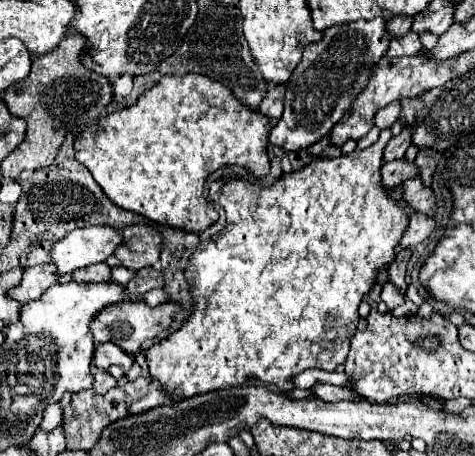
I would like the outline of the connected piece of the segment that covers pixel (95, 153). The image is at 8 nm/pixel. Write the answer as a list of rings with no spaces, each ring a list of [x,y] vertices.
[[[190,73],[186,77],[170,77],[170,75],[166,75],[166,77],[160,79],[158,85],[154,85],[150,91],[142,93],[132,107],[126,107],[122,111],[110,113],[108,117],[100,119],[96,123],[96,131],[84,133],[84,137],[78,135],[74,139],[74,151],[76,151],[76,161],[80,161],[92,173],[94,181],[100,183],[102,191],[106,193],[108,199],[112,199],[114,205],[118,205],[118,207],[122,207],[126,211],[138,213],[138,215],[142,215],[142,217],[146,217],[146,219],[150,219],[150,221],[154,221],[158,225],[166,225],[166,227],[172,227],[172,229],[182,229],[182,231],[188,231],[188,233],[198,233],[198,231],[208,229],[216,221],[216,211],[214,211],[214,207],[204,197],[204,183],[206,183],[208,175],[214,173],[216,169],[226,167],[226,165],[240,165],[240,167],[248,169],[248,173],[252,177],[256,177],[256,179],[266,177],[268,171],[270,171],[270,161],[268,161],[268,153],[266,153],[268,133],[270,133],[270,121],[262,113],[250,111],[240,101],[236,101],[236,97],[232,95],[232,91],[228,87],[224,87],[224,85],[204,77],[204,75],[194,75],[194,73]]]

